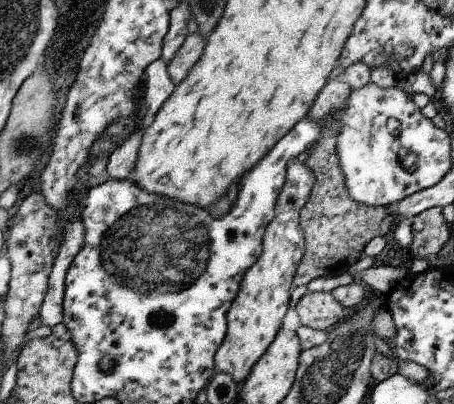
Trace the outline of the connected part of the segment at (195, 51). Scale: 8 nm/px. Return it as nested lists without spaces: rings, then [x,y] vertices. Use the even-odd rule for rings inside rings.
[[[199,32],[188,35],[184,44],[176,51],[171,61],[167,62],[167,73],[170,80],[177,85],[184,80],[194,63],[201,57],[206,39]]]

